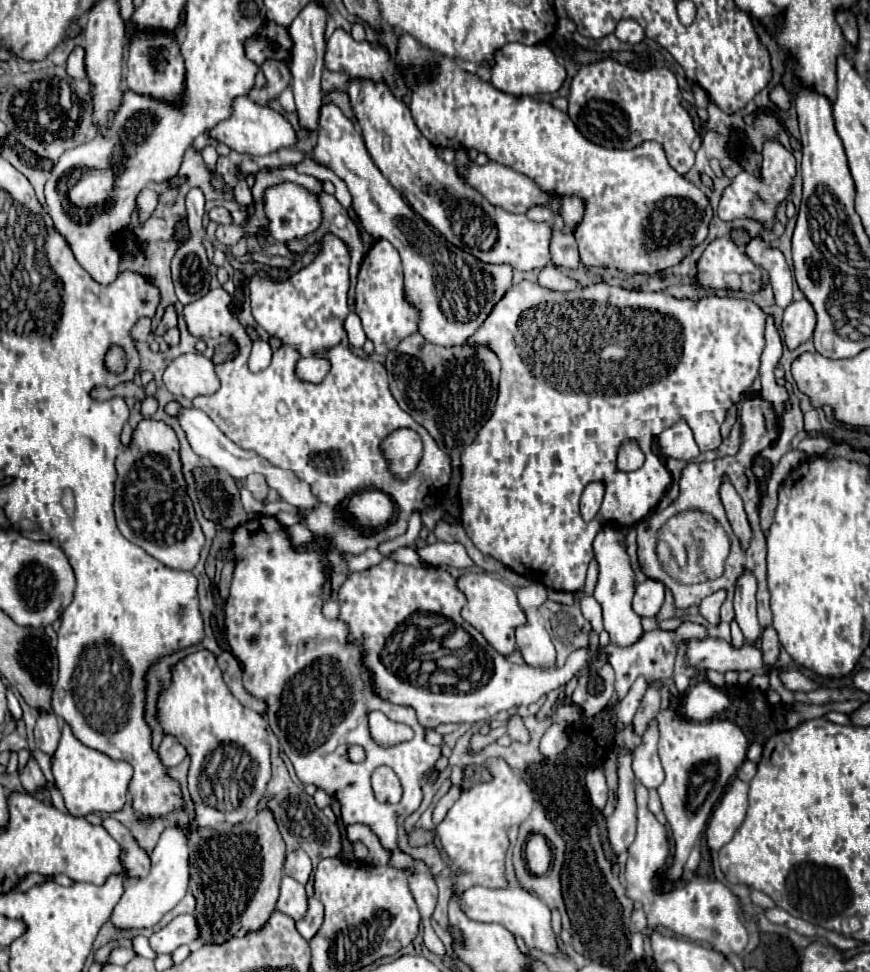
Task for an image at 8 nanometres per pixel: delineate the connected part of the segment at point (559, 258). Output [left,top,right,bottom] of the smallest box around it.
[551,229,579,269]

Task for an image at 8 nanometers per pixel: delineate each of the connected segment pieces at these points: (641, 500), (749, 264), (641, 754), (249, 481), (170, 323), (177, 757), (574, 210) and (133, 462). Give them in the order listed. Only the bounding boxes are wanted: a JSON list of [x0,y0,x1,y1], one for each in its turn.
[[459,281,765,591],[697,237,761,293],[633,719,663,789],[245,475,269,501],[155,305,177,336],[157,735,187,767],[561,197,583,232],[115,419,205,571]]

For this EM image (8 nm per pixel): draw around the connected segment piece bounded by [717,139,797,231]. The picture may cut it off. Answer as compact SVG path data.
M767 139L763 143L763 165L761 175L753 177L749 173L739 173L731 185L723 191L723 197L719 201L717 213L721 221L733 221L733 219L753 219L761 223L767 231L775 225L775 215L781 203L787 201L787 197L793 191L793 179L797 175L795 169L795 157L789 149L785 149L777 139Z

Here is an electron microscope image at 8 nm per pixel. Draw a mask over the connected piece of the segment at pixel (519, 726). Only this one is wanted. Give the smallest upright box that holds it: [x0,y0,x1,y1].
[507,715,529,743]

